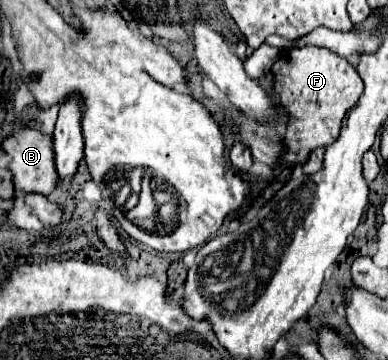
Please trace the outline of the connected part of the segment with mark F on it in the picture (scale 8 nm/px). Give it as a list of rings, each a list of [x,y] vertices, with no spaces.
[[[317,45],[289,49],[275,61],[273,75],[277,79],[277,97],[285,111],[285,145],[279,161],[283,167],[293,169],[303,165],[313,149],[327,147],[337,139],[341,119],[357,103],[363,81],[345,57]]]

